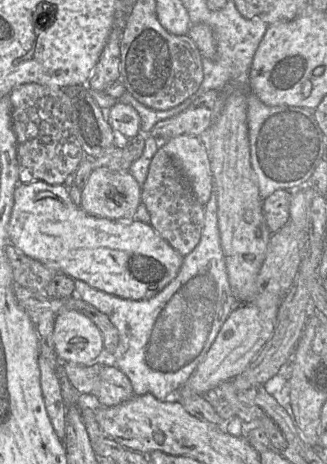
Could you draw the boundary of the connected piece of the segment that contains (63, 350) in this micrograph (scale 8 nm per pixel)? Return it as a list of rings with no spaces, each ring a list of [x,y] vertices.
[[[65,310],[56,315],[53,340],[61,364],[93,365],[105,356],[98,327],[84,314]]]

